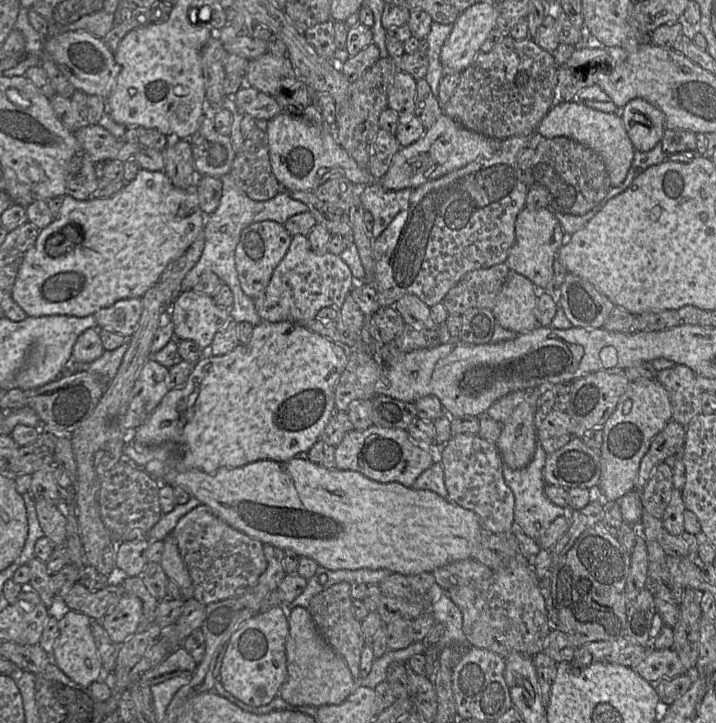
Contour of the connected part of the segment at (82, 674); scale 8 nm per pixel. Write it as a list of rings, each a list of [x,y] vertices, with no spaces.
[[[62,608],[58,615],[60,635],[54,644],[52,661],[73,681],[89,687],[93,682],[102,680],[104,669],[97,645],[91,631],[92,619],[84,613]]]

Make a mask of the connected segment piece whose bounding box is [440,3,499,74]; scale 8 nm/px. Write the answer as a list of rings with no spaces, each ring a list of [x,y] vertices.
[[[476,3],[459,15],[441,49],[440,59],[445,74],[462,73],[472,64],[478,53],[481,52],[481,46],[496,28],[498,15],[498,5],[489,3]]]

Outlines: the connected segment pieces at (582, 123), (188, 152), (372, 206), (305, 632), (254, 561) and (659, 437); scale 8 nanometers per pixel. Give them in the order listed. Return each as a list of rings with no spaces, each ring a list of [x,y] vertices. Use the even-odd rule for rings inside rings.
[[[577,99],[556,101],[540,122],[537,132],[544,138],[564,136],[589,147],[603,160],[611,186],[617,187],[624,182],[633,161],[635,148],[620,117],[620,110],[617,113],[605,113],[592,109]]]
[[[171,134],[167,136],[167,143],[163,151],[164,172],[172,184],[179,189],[196,185],[196,179],[201,176],[194,167],[190,139],[180,139],[176,134]]]
[[[378,181],[365,186],[360,198],[365,210],[372,213],[374,219],[372,236],[374,238],[380,236],[395,216],[408,206],[413,190],[411,188],[396,191],[385,190]]]
[[[297,606],[291,610],[286,657],[287,679],[280,688],[280,697],[293,706],[339,705],[356,687],[346,661],[321,636],[307,608]]]
[[[205,504],[183,516],[172,534],[191,576],[194,597],[205,605],[244,593],[267,568],[263,543],[232,528]]]
[[[671,420],[652,440],[643,456],[635,481],[636,491],[642,492],[655,468],[669,456],[682,456],[686,438],[686,427]]]

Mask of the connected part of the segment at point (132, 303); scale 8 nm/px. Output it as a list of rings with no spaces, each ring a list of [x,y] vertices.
[[[142,298],[123,299],[94,313],[98,327],[129,339],[137,330],[143,310]]]

